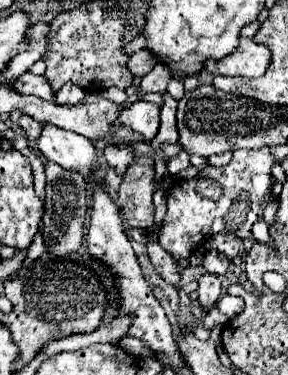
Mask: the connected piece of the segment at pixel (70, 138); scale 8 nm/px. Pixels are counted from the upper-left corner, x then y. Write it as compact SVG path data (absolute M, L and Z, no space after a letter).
M43 124L41 136L37 138L37 148L47 160L57 162L67 170L79 170L83 176L97 164L95 146L89 138L79 136L69 130L61 130L53 124Z

